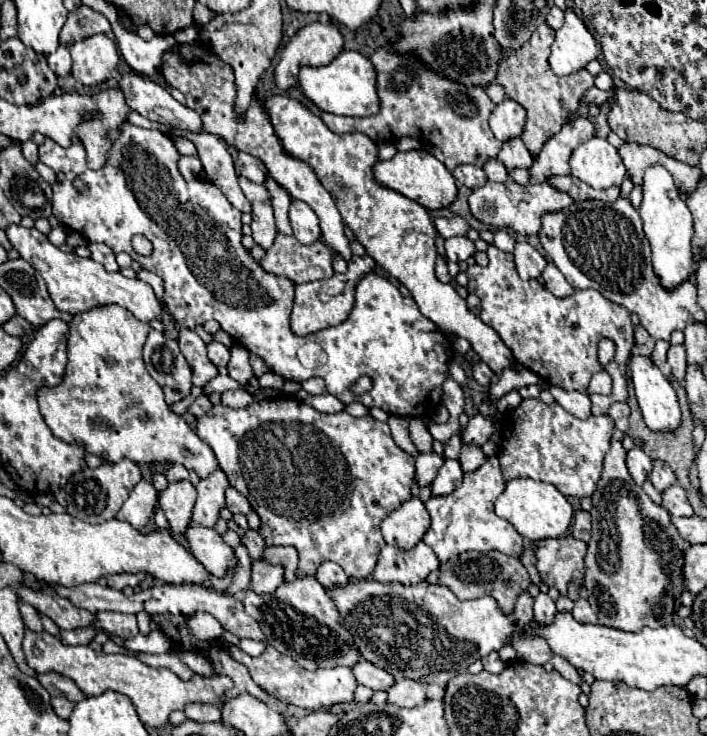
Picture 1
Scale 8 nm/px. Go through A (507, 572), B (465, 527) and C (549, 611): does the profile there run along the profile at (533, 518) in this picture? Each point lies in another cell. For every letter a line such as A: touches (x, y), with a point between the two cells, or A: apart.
A: apart
B: touches (505, 518)
C: apart

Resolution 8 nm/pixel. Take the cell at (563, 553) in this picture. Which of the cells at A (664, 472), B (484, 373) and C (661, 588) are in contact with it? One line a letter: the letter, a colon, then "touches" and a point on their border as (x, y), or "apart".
A: apart
B: apart
C: touches (584, 563)

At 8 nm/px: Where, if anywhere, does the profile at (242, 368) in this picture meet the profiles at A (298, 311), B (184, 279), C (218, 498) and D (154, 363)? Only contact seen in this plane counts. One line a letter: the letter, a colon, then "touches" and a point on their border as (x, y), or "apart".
A: apart
B: touches (243, 346)
C: apart
D: apart

